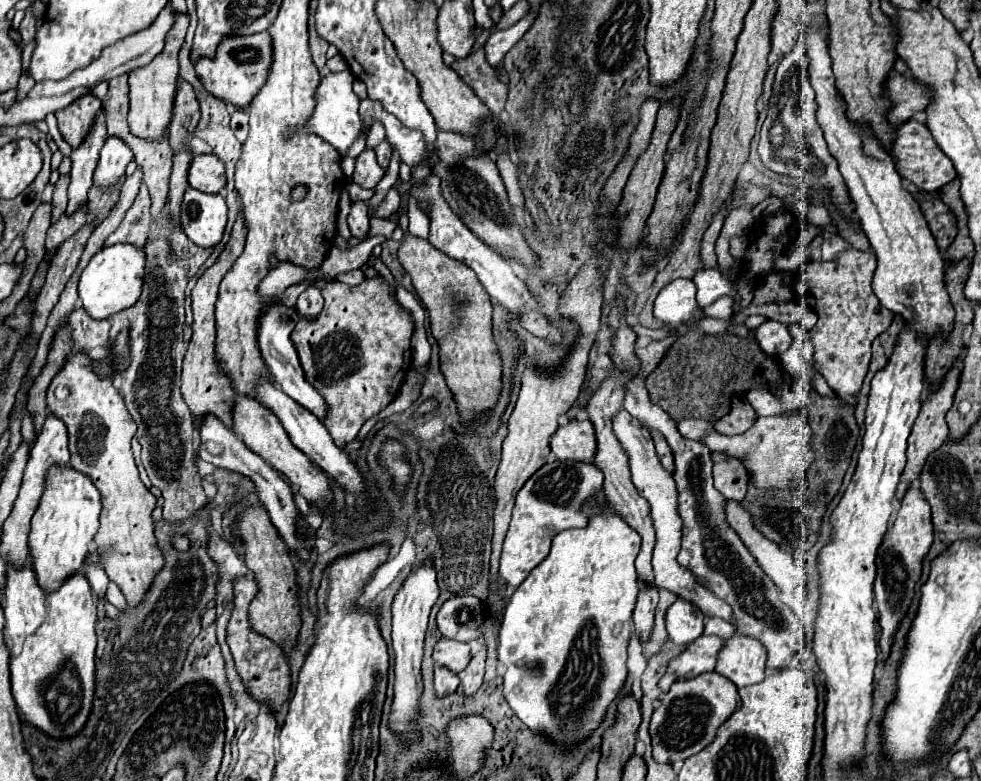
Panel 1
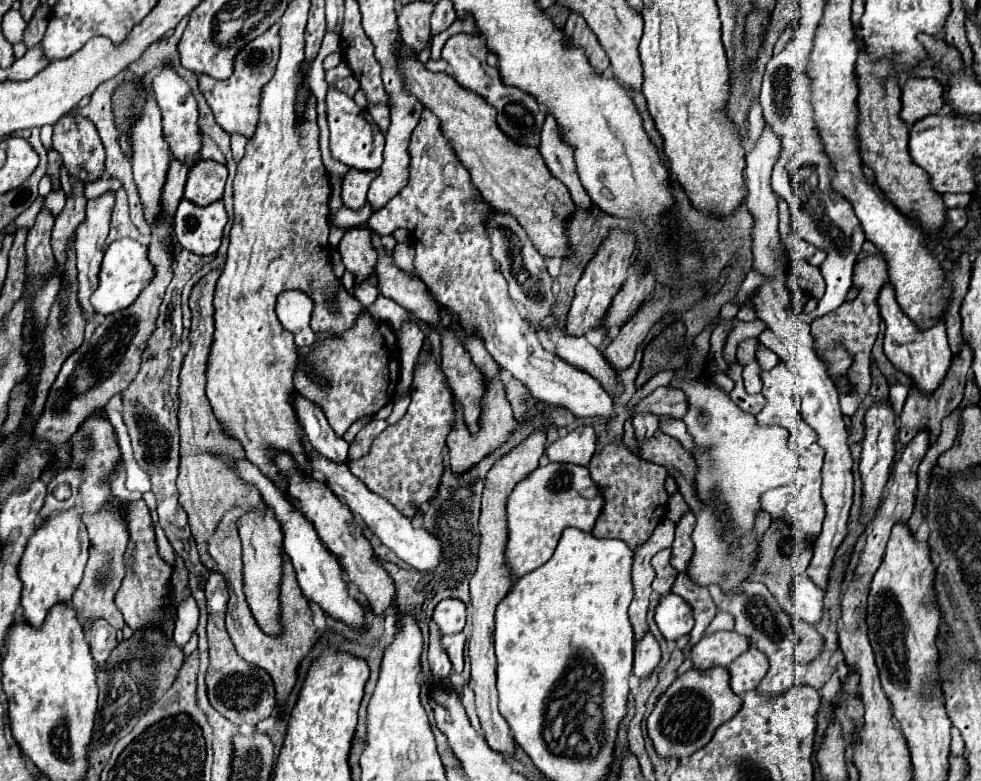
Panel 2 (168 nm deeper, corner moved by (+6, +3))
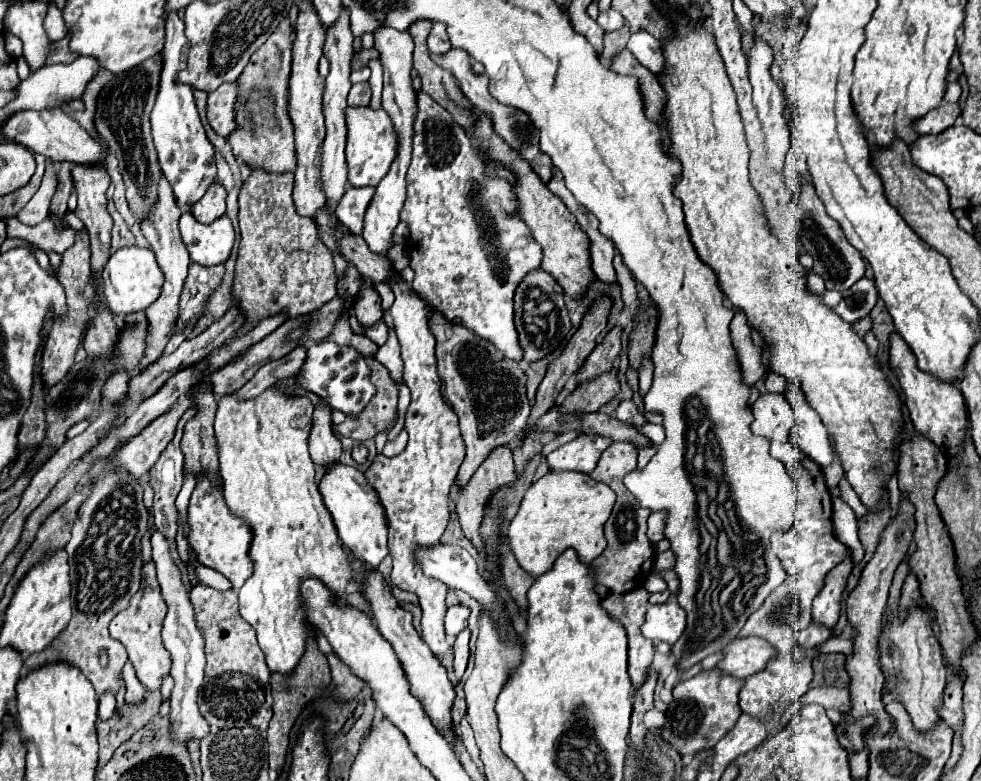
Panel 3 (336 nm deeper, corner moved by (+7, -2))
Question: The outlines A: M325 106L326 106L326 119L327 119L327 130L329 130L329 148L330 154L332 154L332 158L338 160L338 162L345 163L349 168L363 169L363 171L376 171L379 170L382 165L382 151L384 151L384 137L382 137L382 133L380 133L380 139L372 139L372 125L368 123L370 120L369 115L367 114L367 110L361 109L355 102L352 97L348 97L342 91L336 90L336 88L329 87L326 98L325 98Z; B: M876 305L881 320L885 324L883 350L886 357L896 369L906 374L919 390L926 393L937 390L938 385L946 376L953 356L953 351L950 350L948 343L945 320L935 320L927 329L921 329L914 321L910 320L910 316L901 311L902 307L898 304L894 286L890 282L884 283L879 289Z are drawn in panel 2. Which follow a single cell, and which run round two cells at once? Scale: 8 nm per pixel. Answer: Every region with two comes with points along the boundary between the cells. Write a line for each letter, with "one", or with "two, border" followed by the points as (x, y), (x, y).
A: one
B: one

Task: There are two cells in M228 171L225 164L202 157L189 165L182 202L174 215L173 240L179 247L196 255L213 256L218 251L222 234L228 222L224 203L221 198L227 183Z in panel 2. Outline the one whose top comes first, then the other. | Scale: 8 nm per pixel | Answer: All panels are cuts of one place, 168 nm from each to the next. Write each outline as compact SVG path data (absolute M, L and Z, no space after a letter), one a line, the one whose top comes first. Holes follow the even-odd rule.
M200 157L189 165L183 198L199 206L221 200L227 178L225 164Z
M182 199L174 215L173 240L196 255L213 256L218 251L228 222L222 200L205 206Z

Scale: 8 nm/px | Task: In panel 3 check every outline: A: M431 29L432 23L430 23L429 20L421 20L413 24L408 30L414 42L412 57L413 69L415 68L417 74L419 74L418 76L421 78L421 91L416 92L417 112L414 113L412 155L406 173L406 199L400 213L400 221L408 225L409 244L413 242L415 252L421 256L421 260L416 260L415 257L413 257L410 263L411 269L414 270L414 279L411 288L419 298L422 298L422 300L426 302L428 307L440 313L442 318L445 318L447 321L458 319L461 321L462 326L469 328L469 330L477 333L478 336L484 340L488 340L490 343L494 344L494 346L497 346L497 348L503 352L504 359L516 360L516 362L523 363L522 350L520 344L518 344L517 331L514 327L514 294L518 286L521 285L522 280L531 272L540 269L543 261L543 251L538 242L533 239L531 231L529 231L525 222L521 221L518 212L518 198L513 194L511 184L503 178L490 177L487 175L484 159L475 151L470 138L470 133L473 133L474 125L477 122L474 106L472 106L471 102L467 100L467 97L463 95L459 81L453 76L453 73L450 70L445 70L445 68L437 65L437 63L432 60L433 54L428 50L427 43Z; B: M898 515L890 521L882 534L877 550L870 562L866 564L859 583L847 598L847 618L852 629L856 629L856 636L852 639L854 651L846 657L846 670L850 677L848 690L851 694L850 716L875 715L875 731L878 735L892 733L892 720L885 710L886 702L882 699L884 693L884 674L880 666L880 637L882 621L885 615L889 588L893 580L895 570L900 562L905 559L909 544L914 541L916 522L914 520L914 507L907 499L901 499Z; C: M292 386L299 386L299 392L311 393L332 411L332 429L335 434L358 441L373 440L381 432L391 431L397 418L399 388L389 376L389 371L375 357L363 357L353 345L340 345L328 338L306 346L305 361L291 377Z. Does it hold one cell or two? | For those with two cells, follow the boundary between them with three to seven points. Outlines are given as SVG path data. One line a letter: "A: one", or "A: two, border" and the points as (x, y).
A: two, border (421, 91), (428, 93), (469, 135)
B: one
C: two, border (366, 357), (370, 378), (376, 389), (375, 394), (356, 415), (332, 411)

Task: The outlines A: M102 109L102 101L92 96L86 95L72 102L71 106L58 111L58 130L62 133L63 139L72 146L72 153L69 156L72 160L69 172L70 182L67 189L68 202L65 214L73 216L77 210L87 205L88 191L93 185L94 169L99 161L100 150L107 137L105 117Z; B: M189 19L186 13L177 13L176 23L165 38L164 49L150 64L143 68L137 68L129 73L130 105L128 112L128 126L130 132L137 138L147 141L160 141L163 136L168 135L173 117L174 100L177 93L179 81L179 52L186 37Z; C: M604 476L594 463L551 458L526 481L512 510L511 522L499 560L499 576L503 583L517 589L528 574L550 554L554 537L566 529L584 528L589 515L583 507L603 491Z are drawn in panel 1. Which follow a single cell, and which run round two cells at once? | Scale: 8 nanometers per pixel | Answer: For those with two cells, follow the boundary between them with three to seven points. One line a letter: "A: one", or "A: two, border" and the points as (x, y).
A: two, border (101, 111), (95, 116), (83, 142), (73, 151)
B: one
C: one

